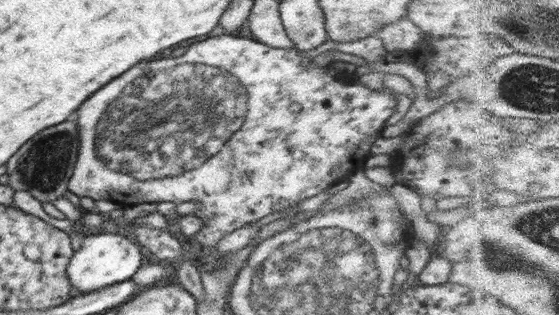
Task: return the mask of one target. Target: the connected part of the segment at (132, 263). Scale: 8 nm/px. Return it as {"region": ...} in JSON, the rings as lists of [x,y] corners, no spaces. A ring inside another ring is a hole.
{"region":[[[93,234],[85,236],[79,250],[74,251],[68,264],[68,281],[80,294],[88,294],[112,284],[131,280],[142,266],[142,254],[138,244],[117,234]]]}

